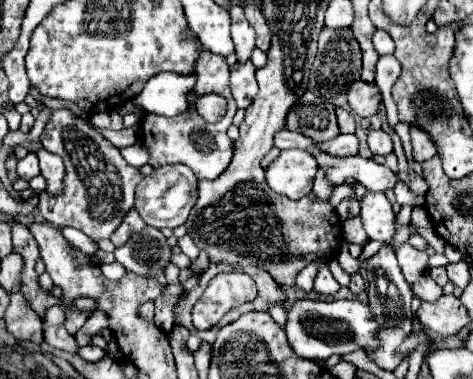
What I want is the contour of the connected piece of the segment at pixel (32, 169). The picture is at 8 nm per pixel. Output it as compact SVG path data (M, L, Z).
M30 152L26 158L18 160L16 174L18 174L18 178L22 178L22 180L32 180L34 176L38 176L38 174L40 174L38 158L36 158L36 154L34 154L34 152Z

